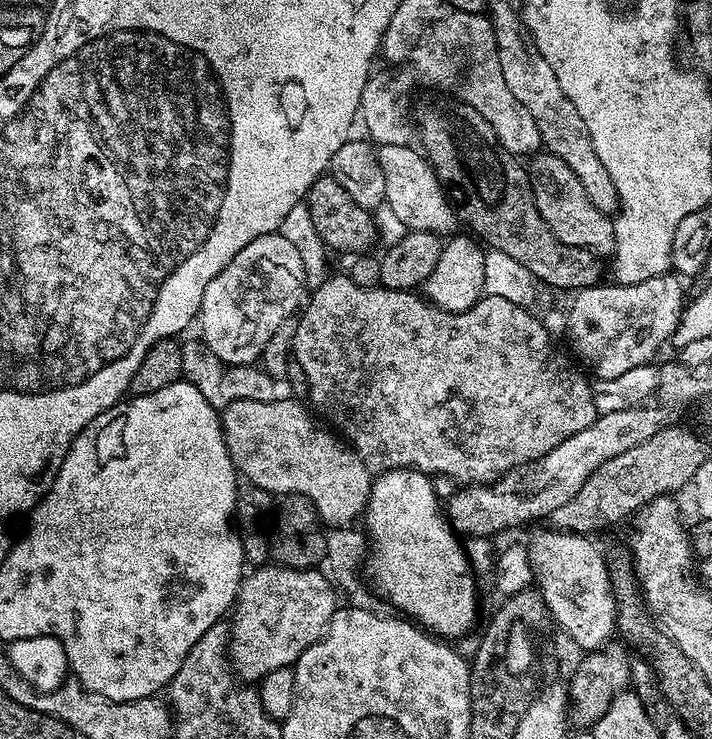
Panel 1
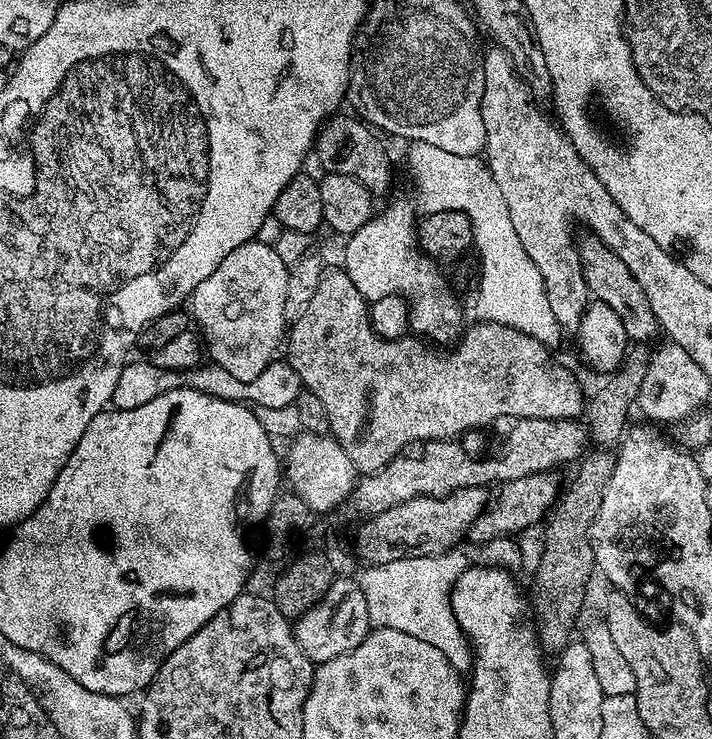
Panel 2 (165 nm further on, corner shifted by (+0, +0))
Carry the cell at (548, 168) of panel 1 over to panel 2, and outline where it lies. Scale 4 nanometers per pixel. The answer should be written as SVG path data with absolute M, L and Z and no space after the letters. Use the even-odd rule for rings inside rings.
M591 234L585 237L584 241L582 239L579 241L578 247L582 274L589 293L597 301L605 303L610 310L614 310L614 313L621 319L629 341L654 341L656 332L658 336L656 315L654 310L650 310L650 298L646 298L642 286L638 286L638 278L630 274L630 268L618 258L618 254L614 254L614 250L607 248L601 240Z

